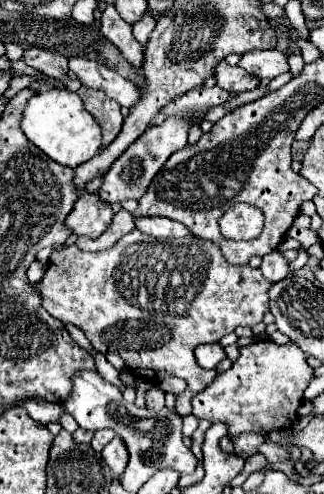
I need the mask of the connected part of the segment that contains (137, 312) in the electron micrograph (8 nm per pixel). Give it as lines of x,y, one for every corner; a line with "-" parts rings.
134,229
132,233
124,235
114,247
106,249
106,251
96,251
96,253
88,253
88,251
82,251
78,249
76,245
70,245
62,251
54,251
52,257
50,257
50,263
48,263
48,269
42,277
42,281
36,285
38,291
42,293
42,307
56,319
60,319
62,323
74,323
76,327
80,327
84,331
84,335
88,337
88,341
92,343
92,347
100,353
118,353
124,361
126,361
126,367
142,379
148,379
152,383
158,383
162,377
182,377
188,381
188,387
186,391
177,396
176,411
179,415
188,415
190,413
190,401
194,395
198,395
200,391
204,391
218,375
218,371
202,369
196,365
196,359
194,359
194,347
200,345
200,343
216,343
220,341
224,335
232,333
236,327
254,327
256,323
262,321
264,313
268,313
268,289
272,287
272,283
268,279
264,279
264,275
260,273
260,269
252,269
250,265
230,265
218,245
210,243
210,241
202,241
198,237
182,237
182,239
156,239
156,237
150,237
146,233
140,233
138,229

